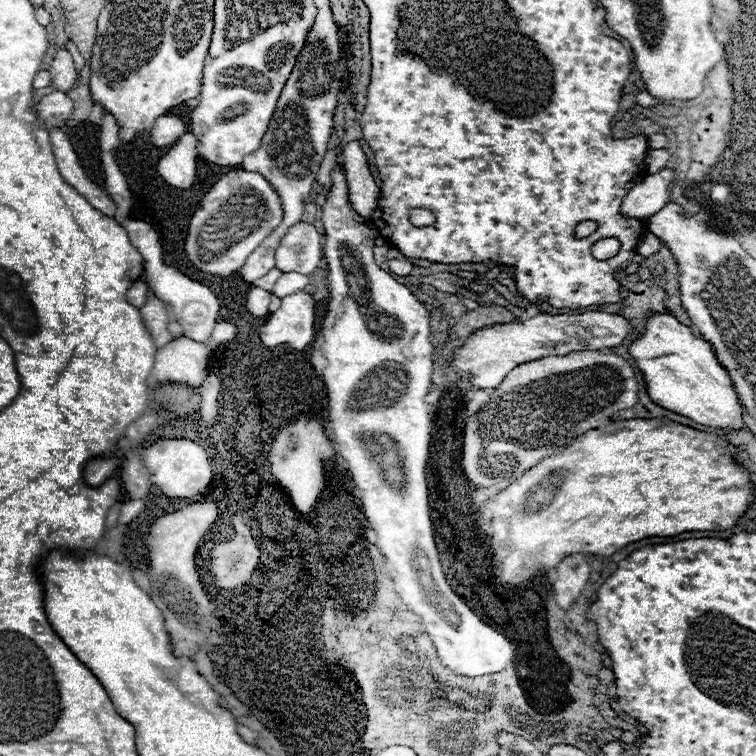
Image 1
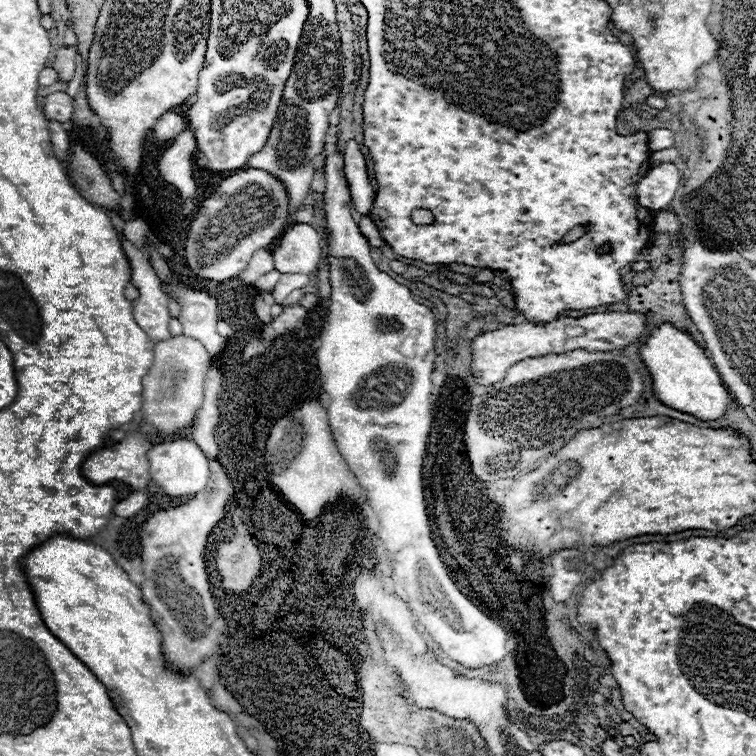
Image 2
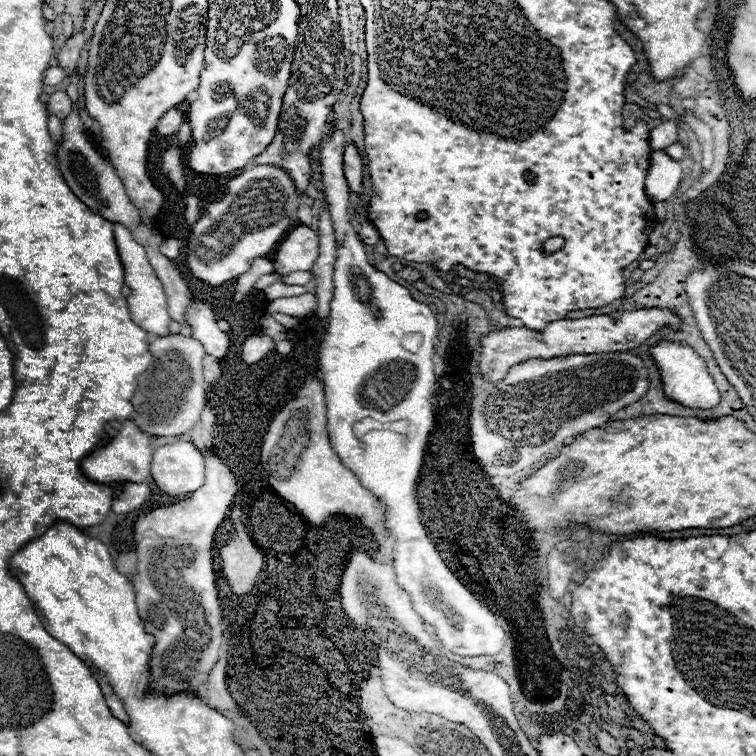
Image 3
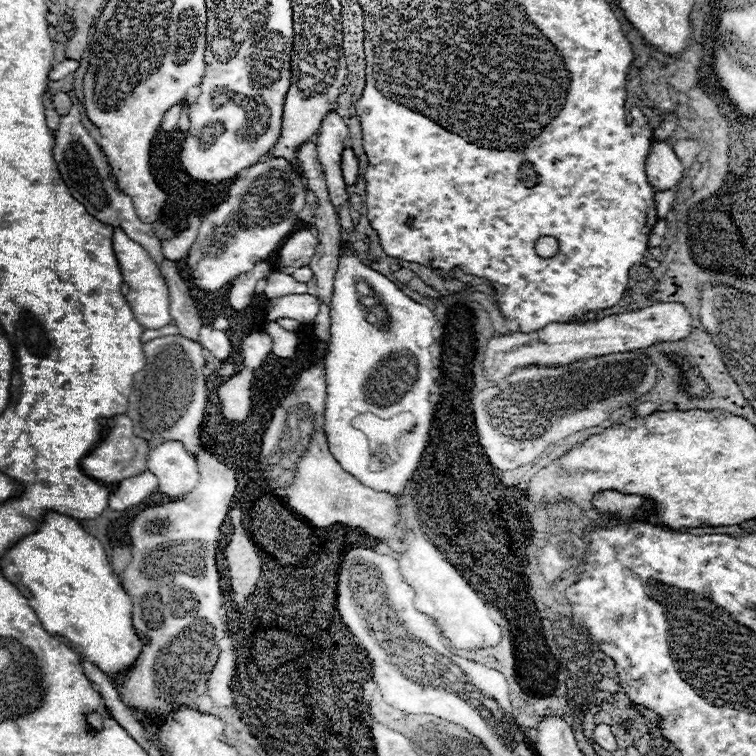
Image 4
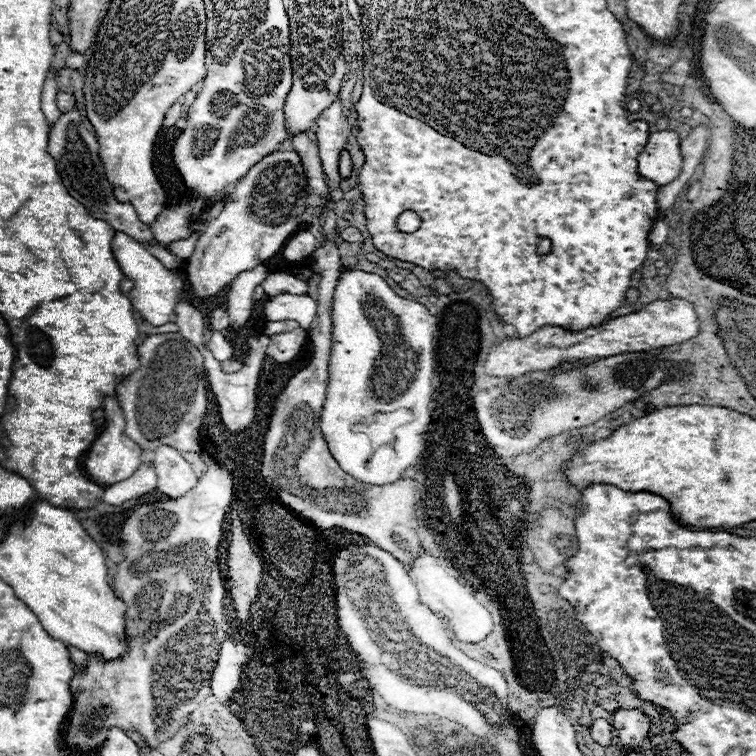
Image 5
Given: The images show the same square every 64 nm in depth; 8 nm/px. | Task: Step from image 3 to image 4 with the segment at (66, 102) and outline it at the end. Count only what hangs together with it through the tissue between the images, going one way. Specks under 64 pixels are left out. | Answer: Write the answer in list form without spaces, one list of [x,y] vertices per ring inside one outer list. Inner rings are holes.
[[[64,92],[54,94],[54,96],[52,96],[52,104],[54,104],[54,108],[58,110],[60,116],[66,116],[66,114],[70,112],[70,108],[72,108],[72,100],[70,100],[70,96],[64,94]]]

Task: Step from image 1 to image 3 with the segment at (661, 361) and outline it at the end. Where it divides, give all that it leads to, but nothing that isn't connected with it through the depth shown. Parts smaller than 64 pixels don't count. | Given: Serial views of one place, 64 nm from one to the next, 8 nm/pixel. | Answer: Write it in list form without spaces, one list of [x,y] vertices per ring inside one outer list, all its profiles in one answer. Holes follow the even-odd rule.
[[[660,340],[658,344],[648,348],[648,356],[658,366],[660,376],[662,376],[664,394],[672,402],[678,402],[678,404],[682,404],[686,408],[700,408],[700,410],[710,410],[710,408],[718,406],[720,392],[718,392],[718,388],[714,384],[714,378],[710,376],[706,362],[694,352],[692,346],[686,346],[682,342]]]

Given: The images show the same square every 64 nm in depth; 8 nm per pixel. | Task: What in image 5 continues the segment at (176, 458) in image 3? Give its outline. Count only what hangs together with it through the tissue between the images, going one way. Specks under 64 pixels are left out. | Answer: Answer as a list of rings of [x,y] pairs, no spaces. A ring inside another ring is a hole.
[[[158,446],[152,452],[157,475],[157,490],[168,498],[180,498],[198,482],[192,466],[172,446]]]

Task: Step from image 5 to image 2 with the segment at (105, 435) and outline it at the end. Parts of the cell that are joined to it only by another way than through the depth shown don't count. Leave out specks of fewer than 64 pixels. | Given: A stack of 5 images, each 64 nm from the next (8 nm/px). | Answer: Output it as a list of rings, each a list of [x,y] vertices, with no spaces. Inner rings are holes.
[[[144,434],[126,436],[124,442],[86,458],[82,464],[82,474],[88,482],[94,484],[122,480],[132,490],[146,490],[150,484],[146,452],[150,448],[152,444],[144,438]]]

